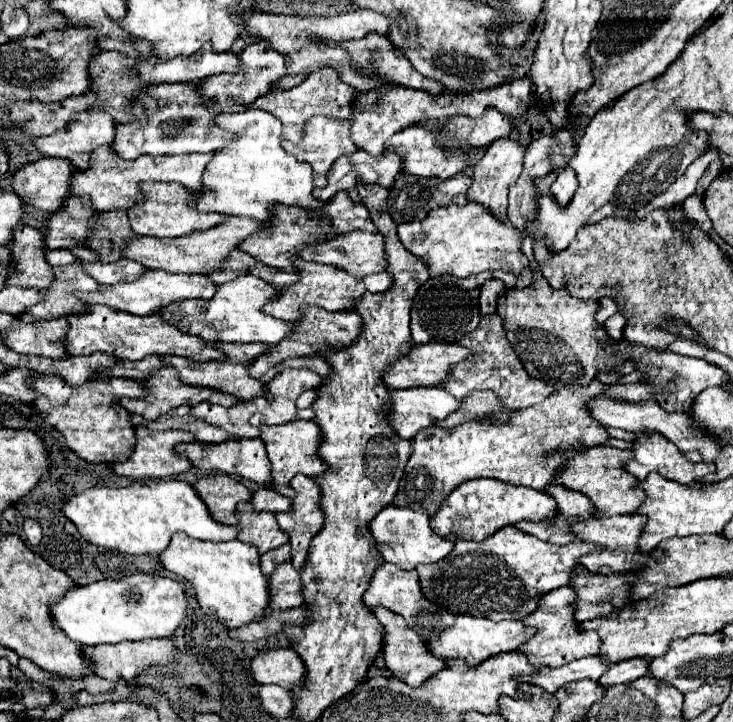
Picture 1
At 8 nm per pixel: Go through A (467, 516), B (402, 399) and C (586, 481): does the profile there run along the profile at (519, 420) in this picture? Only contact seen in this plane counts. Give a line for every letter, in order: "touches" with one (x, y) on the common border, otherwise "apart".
A: touches (487, 477)
B: touches (421, 430)
C: touches (576, 449)

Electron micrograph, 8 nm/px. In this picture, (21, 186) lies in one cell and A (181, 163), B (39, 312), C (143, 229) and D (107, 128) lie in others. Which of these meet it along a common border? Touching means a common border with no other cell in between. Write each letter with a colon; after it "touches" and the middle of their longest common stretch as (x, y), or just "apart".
A: touches (71, 183)
B: apart
C: apart
D: touches (61, 158)

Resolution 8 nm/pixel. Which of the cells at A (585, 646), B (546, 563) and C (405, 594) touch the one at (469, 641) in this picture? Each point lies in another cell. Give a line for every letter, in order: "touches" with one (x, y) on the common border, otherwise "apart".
A: touches (531, 636)
B: touches (489, 618)
C: touches (444, 629)

